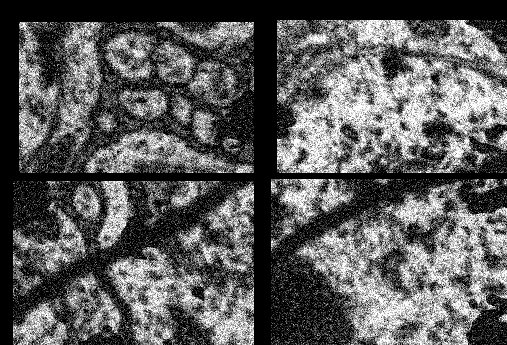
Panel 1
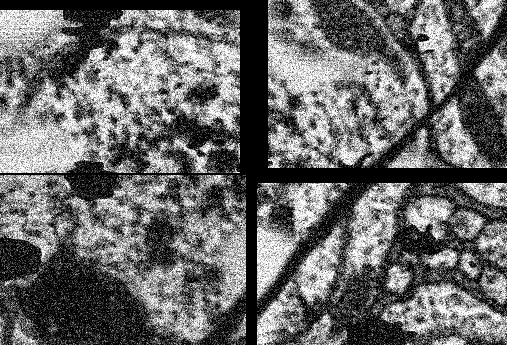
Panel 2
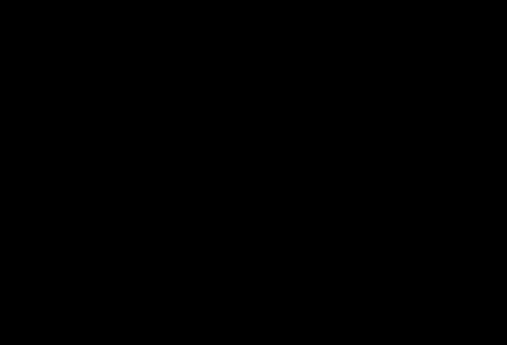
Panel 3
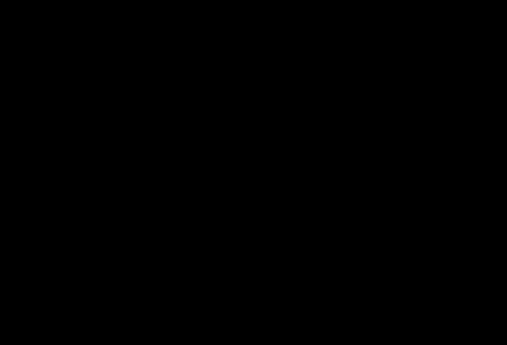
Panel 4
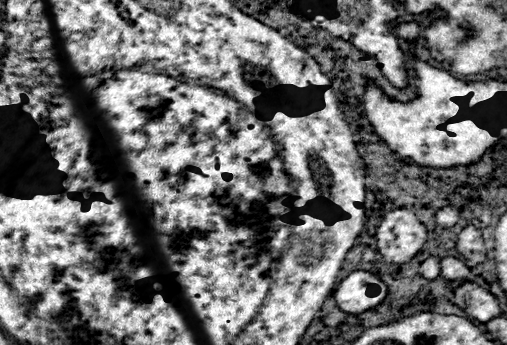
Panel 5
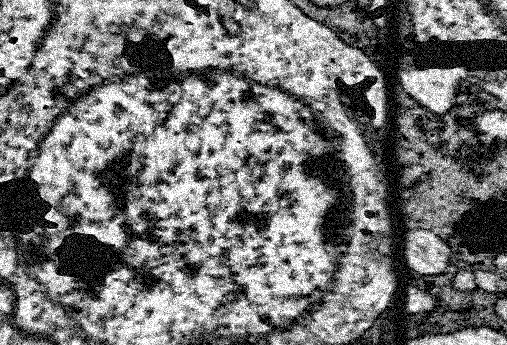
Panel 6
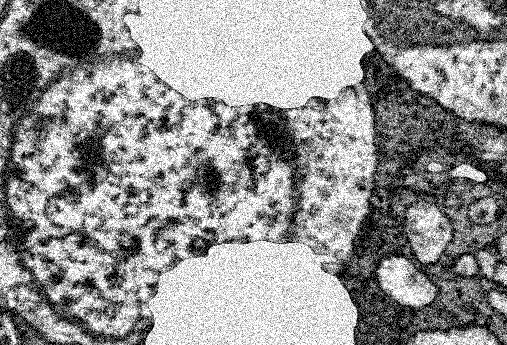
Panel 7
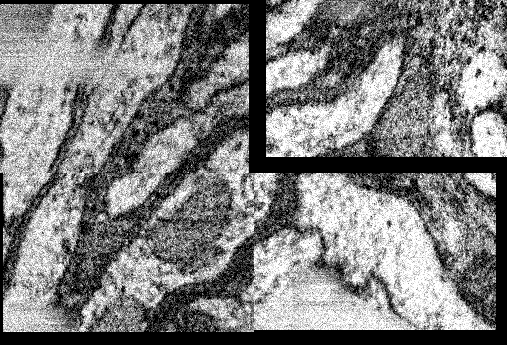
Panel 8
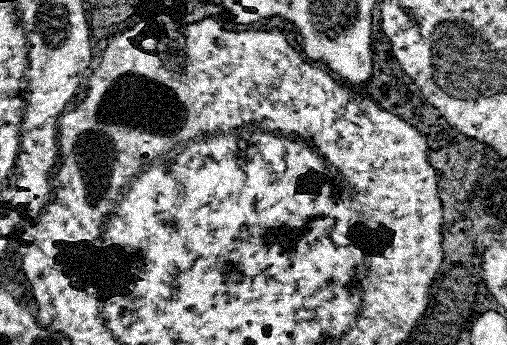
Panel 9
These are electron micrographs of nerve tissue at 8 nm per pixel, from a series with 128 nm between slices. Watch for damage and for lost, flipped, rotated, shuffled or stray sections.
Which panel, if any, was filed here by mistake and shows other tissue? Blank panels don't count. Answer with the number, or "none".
8

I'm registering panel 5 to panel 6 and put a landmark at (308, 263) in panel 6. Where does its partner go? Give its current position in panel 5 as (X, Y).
(235, 274)

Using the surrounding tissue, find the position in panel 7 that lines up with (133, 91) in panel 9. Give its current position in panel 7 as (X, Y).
(58, 16)

